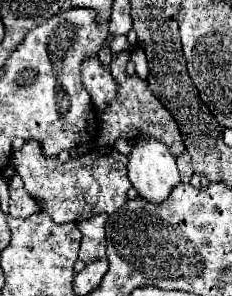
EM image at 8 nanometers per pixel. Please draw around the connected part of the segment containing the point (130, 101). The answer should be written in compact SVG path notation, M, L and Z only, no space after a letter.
M121 52L121 54L115 54L111 64L109 64L109 70L117 82L117 98L109 104L109 110L105 110L101 114L101 128L99 128L101 140L105 144L113 144L115 138L123 136L131 144L135 144L135 142L139 142L139 138L151 138L153 136L153 138L159 138L161 142L165 142L167 148L171 150L171 154L177 158L185 150L185 146L183 146L183 140L181 140L181 134L179 134L179 128L177 128L173 116L151 94L145 80L141 80L139 76L129 76L125 72L127 60L129 60L129 52Z

